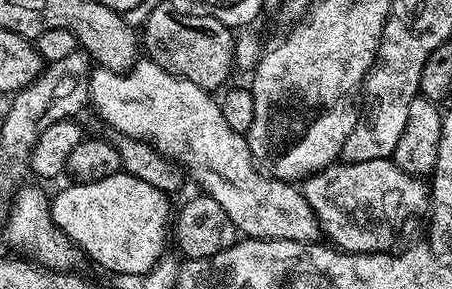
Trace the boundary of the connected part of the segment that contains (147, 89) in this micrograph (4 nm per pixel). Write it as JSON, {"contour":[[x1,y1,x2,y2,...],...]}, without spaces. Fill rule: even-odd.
{"contour":[[146,57,139,58,129,71,91,70,89,79,90,103,98,110,99,117,112,130,119,131,119,136,147,143,165,159,177,164,189,178,191,175,202,186,199,188,204,194,212,197,212,201,217,201,220,209,224,209,224,213,232,217,232,225,236,225,236,229,243,236,301,243,313,243,319,238,318,219,302,196,301,190,293,182,276,179,260,170,246,136,236,133,236,129,231,129,228,121,224,121,222,104,211,92,200,85,192,85,192,81,168,74,164,69,160,69,160,65,150,62]]}

